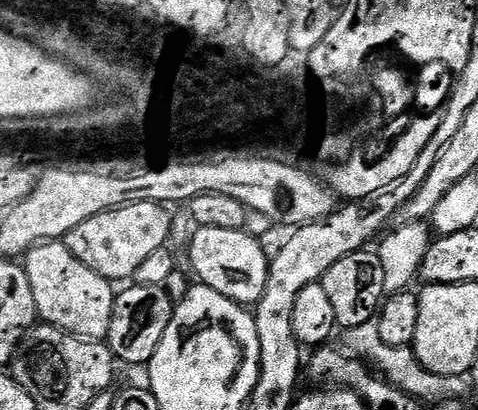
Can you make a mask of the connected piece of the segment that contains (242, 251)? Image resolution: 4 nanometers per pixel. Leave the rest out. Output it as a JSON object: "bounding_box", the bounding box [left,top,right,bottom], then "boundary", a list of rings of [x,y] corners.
{"bounding_box":[188,227,270,306],"boundary":[[[197,227],[192,236],[192,245],[188,248],[188,256],[192,259],[191,271],[196,271],[195,279],[201,284],[210,286],[210,290],[218,290],[226,298],[230,298],[236,304],[254,306],[262,298],[262,290],[266,290],[266,278],[270,263],[269,253],[264,253],[264,248],[257,237],[252,236],[246,230],[218,230],[217,228]]]}

